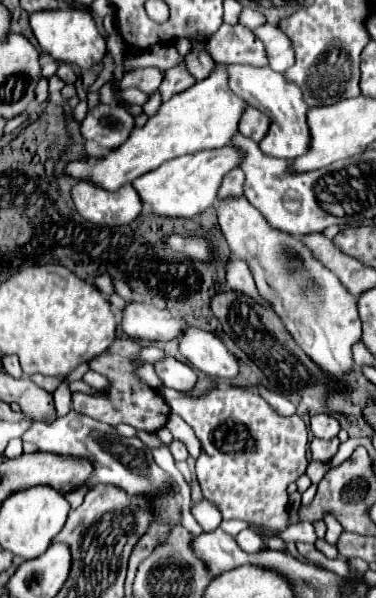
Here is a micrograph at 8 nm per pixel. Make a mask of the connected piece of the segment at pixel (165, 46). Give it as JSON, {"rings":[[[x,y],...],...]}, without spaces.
{"rings":[[[161,42],[155,44],[151,48],[147,48],[141,56],[133,56],[133,58],[125,58],[123,62],[123,70],[133,70],[133,68],[145,68],[145,66],[157,66],[161,72],[169,70],[171,66],[177,66],[183,58],[177,54],[177,50],[173,48],[171,42]]]}

